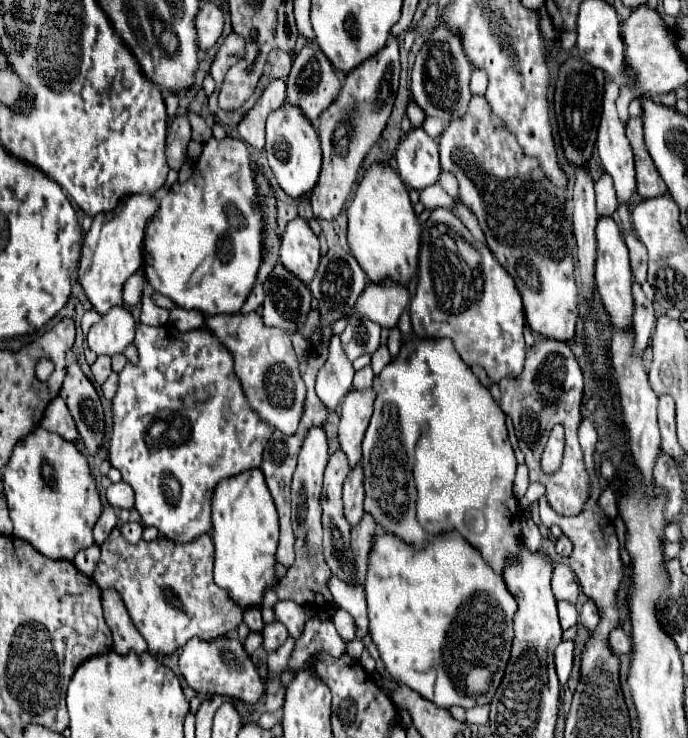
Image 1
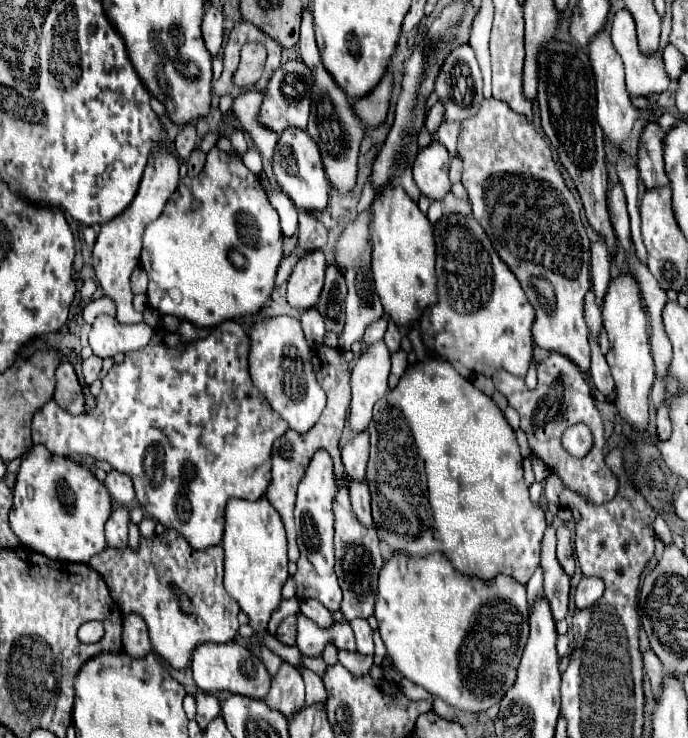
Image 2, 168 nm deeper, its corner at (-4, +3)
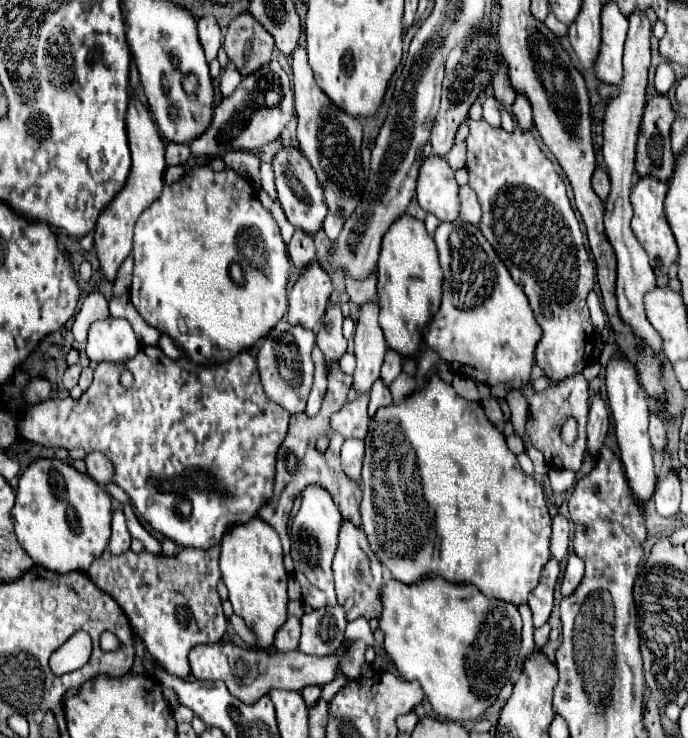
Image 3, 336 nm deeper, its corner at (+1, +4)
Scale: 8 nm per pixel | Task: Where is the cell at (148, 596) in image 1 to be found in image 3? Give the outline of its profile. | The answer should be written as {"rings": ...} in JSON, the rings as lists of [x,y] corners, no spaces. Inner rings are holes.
{"rings":[[[214,545],[214,549],[180,547],[174,557],[154,555],[148,551],[134,553],[130,549],[122,555],[114,555],[106,549],[90,565],[88,577],[98,585],[98,589],[110,593],[110,597],[118,601],[132,631],[142,637],[150,655],[156,657],[168,673],[186,679],[190,675],[190,649],[202,643],[218,643],[228,627],[228,619],[216,593],[216,585],[220,581],[218,557],[218,545]]]}

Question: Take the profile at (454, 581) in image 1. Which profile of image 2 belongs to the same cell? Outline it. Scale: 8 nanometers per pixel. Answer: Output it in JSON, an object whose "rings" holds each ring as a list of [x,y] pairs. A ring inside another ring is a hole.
{"rings":[[[439,552],[423,558],[395,554],[395,558],[385,562],[379,572],[375,618],[379,620],[383,644],[397,672],[429,690],[429,694],[445,700],[449,706],[473,714],[499,704],[505,692],[515,684],[517,666],[529,636],[525,586],[511,582],[507,576],[499,576],[495,582],[485,584],[479,578],[459,574]]]}

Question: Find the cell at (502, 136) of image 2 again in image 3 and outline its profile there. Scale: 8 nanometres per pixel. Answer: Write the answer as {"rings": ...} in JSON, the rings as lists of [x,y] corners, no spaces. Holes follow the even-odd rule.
{"rings":[[[486,119],[468,121],[470,135],[466,139],[468,147],[468,175],[470,187],[476,191],[482,205],[482,219],[478,223],[482,235],[500,255],[502,263],[508,267],[512,279],[522,285],[528,303],[534,311],[536,321],[542,327],[542,339],[536,345],[536,363],[546,371],[546,375],[556,383],[560,379],[582,373],[582,369],[594,357],[594,327],[586,307],[586,295],[594,287],[594,265],[586,253],[580,223],[570,207],[566,195],[566,183],[556,173],[552,161],[542,153],[532,133],[522,131],[518,125],[512,133],[502,127],[492,127]]]}

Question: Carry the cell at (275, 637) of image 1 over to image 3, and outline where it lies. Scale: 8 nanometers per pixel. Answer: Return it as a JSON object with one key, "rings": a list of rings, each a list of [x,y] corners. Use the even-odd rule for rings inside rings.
{"rings":[[[288,617],[286,623],[276,631],[274,647],[278,651],[296,651],[298,649],[298,637],[300,637],[300,619]]]}

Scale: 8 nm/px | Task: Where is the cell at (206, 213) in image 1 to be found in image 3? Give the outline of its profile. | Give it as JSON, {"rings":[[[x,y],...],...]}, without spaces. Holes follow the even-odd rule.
{"rings":[[[194,171],[190,175],[186,175],[182,181],[176,181],[174,185],[166,185],[162,195],[140,215],[136,229],[134,229],[134,283],[130,289],[130,299],[134,303],[134,307],[138,309],[138,313],[142,313],[142,317],[154,325],[158,331],[168,333],[176,343],[180,343],[180,347],[188,353],[188,357],[192,361],[224,361],[226,357],[232,357],[234,353],[240,353],[240,349],[248,349],[252,347],[258,339],[266,337],[266,333],[284,317],[286,309],[288,309],[288,251],[286,251],[286,243],[280,237],[280,229],[276,225],[276,221],[264,211],[262,203],[258,201],[258,197],[254,195],[252,185],[242,185],[244,181],[228,181],[226,171],[222,173],[212,173],[212,171]],[[232,263],[240,263],[242,271],[244,271],[244,279],[240,283],[234,283],[230,277],[230,265]]]}

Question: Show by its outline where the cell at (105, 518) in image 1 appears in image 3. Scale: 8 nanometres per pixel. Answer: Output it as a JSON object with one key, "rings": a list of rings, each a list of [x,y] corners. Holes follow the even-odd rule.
{"rings":[[[122,509],[114,511],[114,517],[112,517],[112,537],[110,537],[110,545],[108,549],[118,555],[118,553],[124,553],[126,547],[130,547],[130,533],[126,529],[126,521],[124,521],[124,513]]]}

